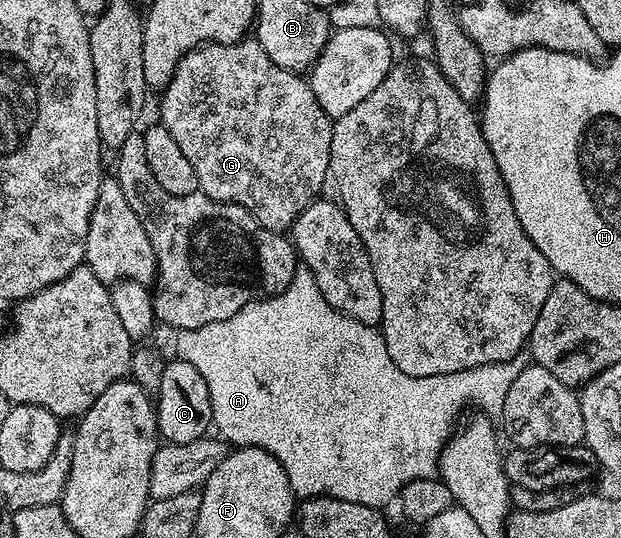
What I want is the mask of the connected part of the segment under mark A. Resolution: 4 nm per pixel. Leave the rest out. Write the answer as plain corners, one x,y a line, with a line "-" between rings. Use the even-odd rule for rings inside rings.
305,267
294,270
292,283
288,283
286,289
273,295
263,296
261,299
249,301
244,308
236,311
236,315
232,315
232,319
224,319
220,323
208,323
199,329
183,329
177,334
177,337
177,356
181,360
192,363
192,367
196,367
196,371
200,371
200,375
204,375
204,383
208,383
208,395
212,399
213,428
219,429
217,432
231,446
253,447
271,453
284,467
295,498
331,497
332,499
344,499
348,503
360,503
377,510
381,510
382,505
388,504
393,497
395,500
408,483
437,474
438,457
442,454
442,446
450,440
455,432
456,426
459,424
458,416
465,411
469,401
474,405
479,405
482,408
479,410
483,414
501,414
508,389
515,382
516,377
532,364
529,352
523,351
512,359
472,367
468,371
459,373
436,375
435,377
404,375
404,371
400,371
400,367
396,367
396,363
392,363
392,355
388,355
388,347
384,343
381,332
375,326
356,323
356,319
348,319
348,315
344,315
330,306
328,299
324,299
324,295
320,295
320,287
316,287
316,279
312,275
312,271

